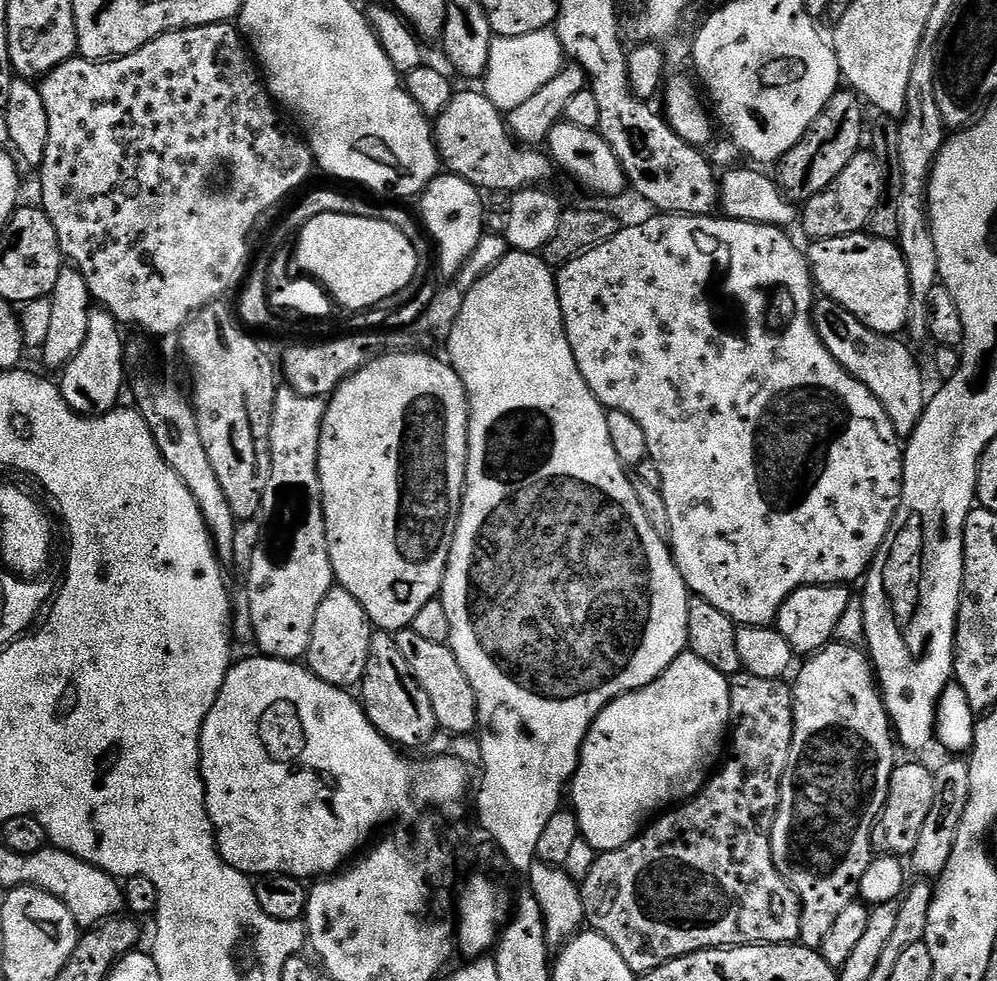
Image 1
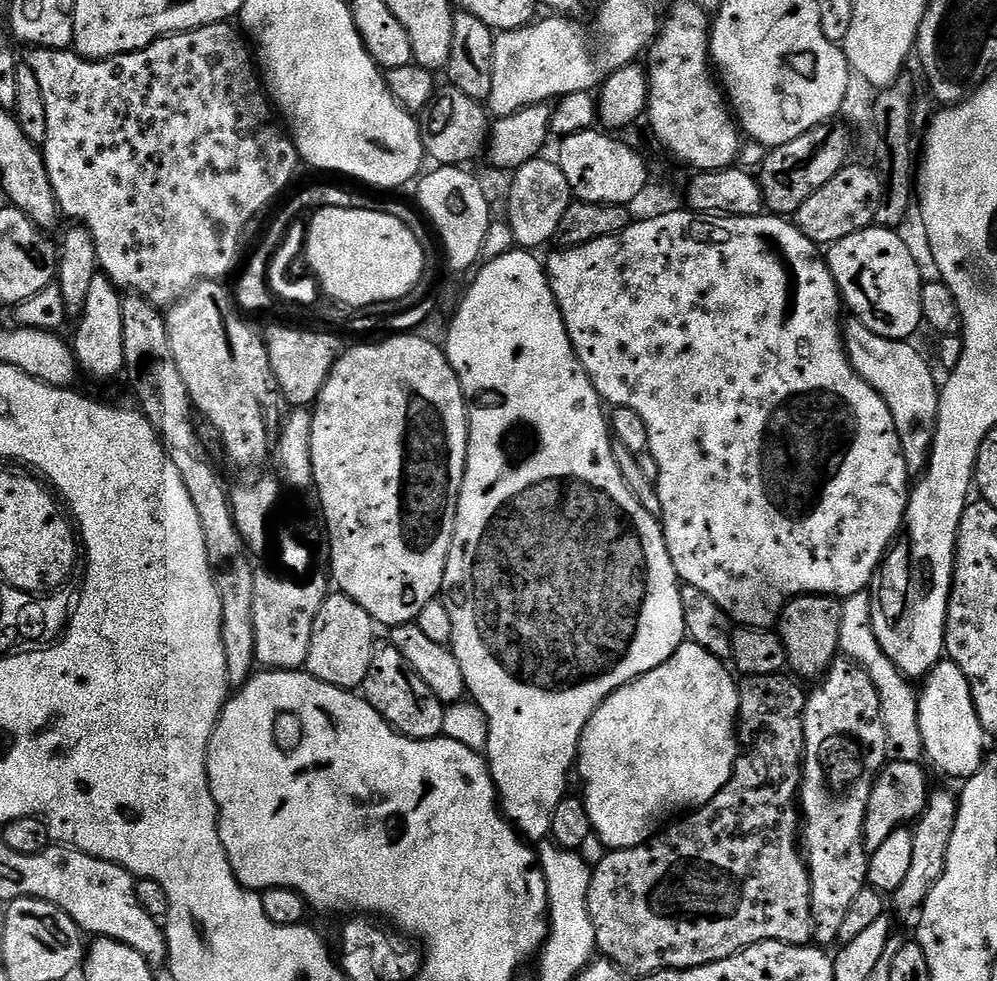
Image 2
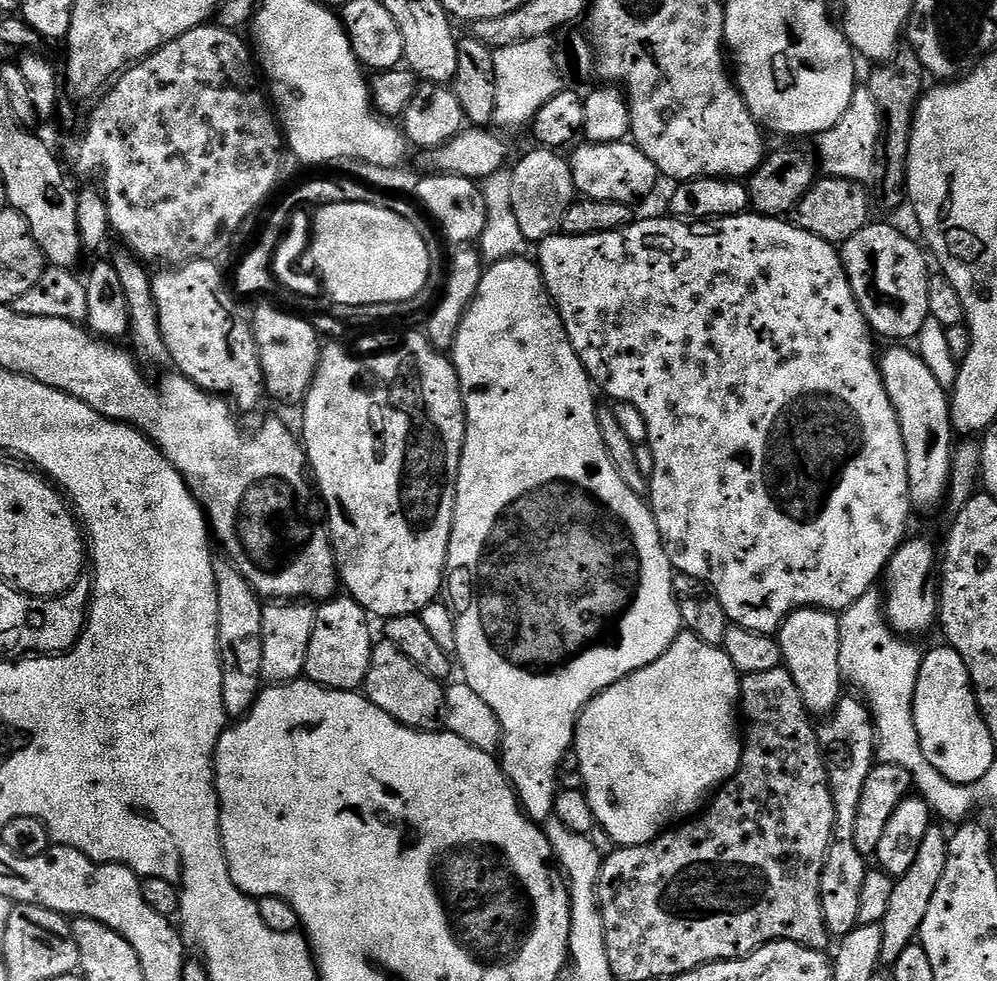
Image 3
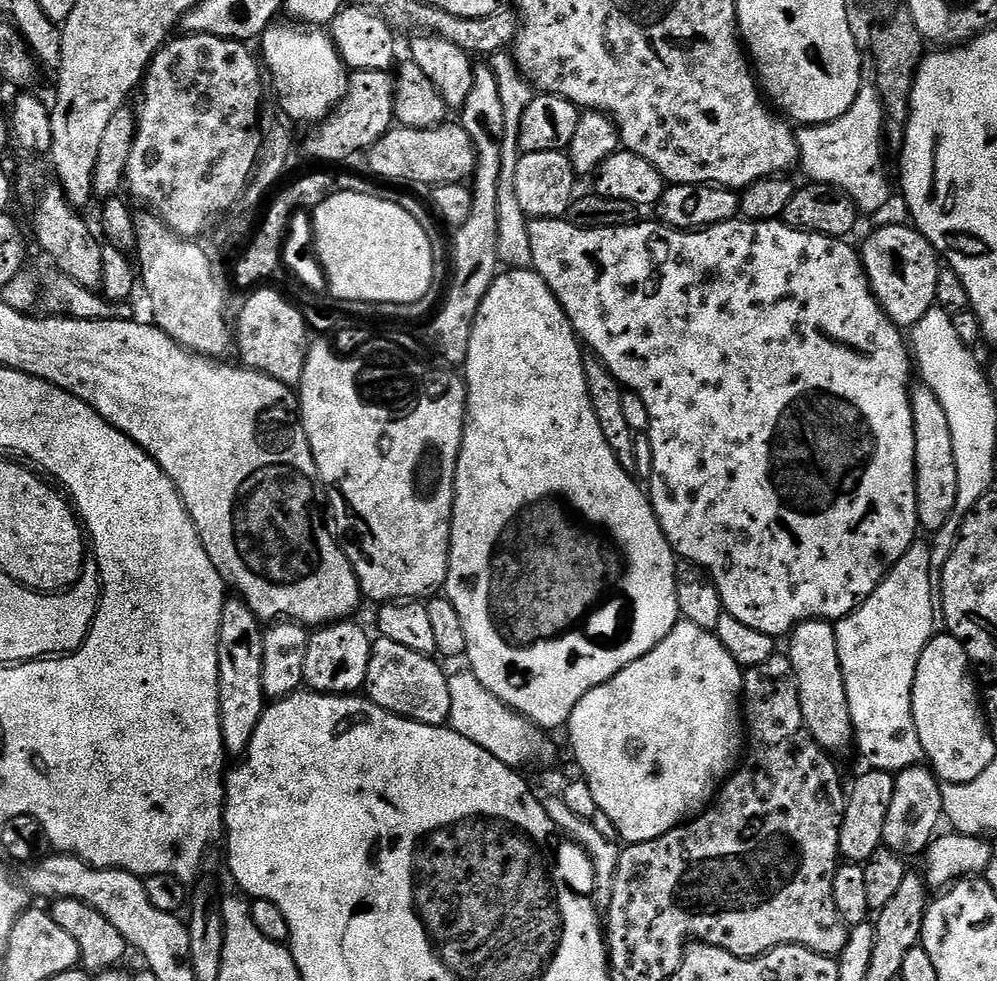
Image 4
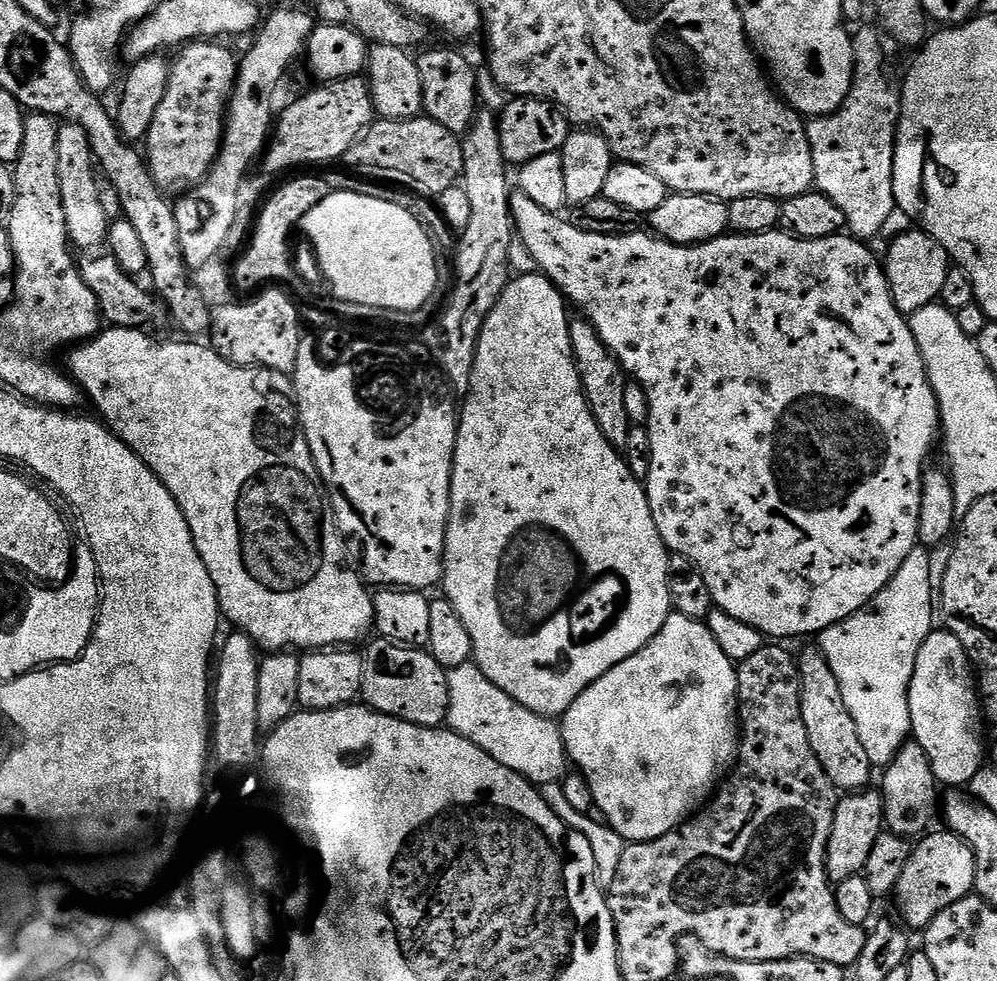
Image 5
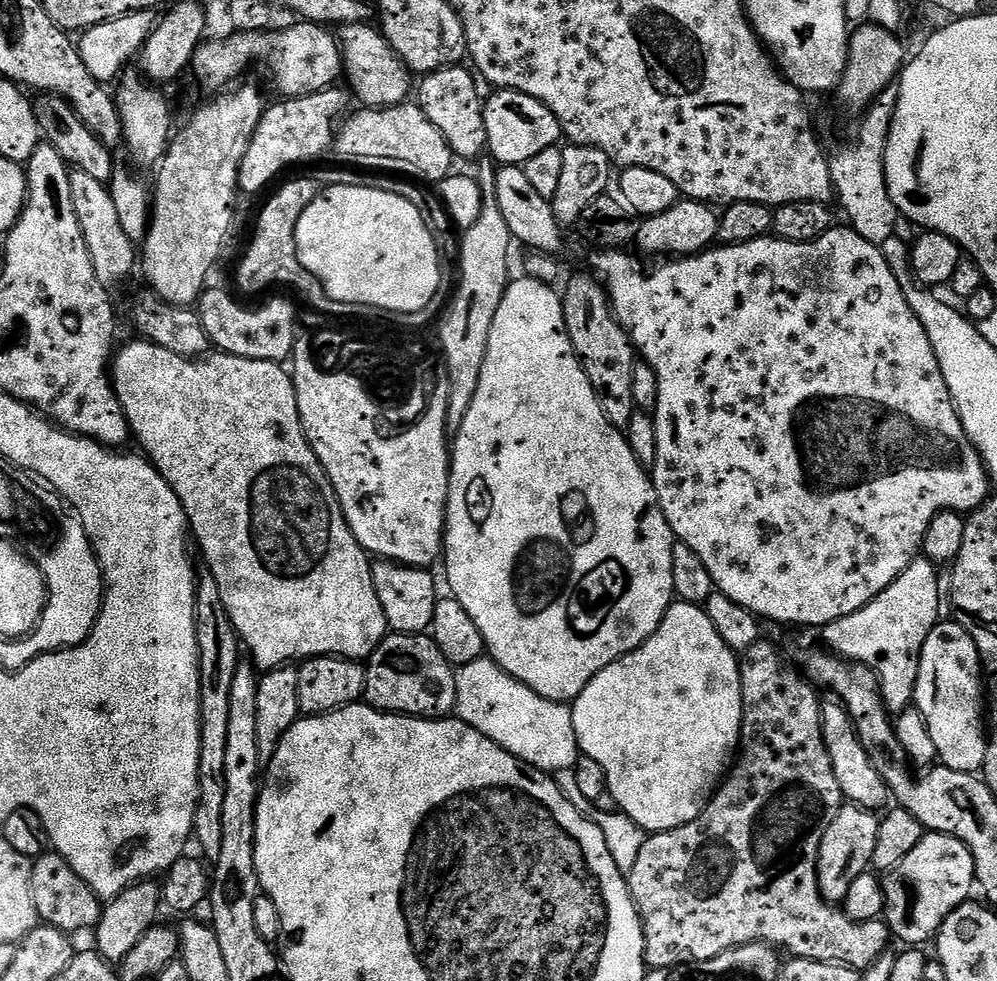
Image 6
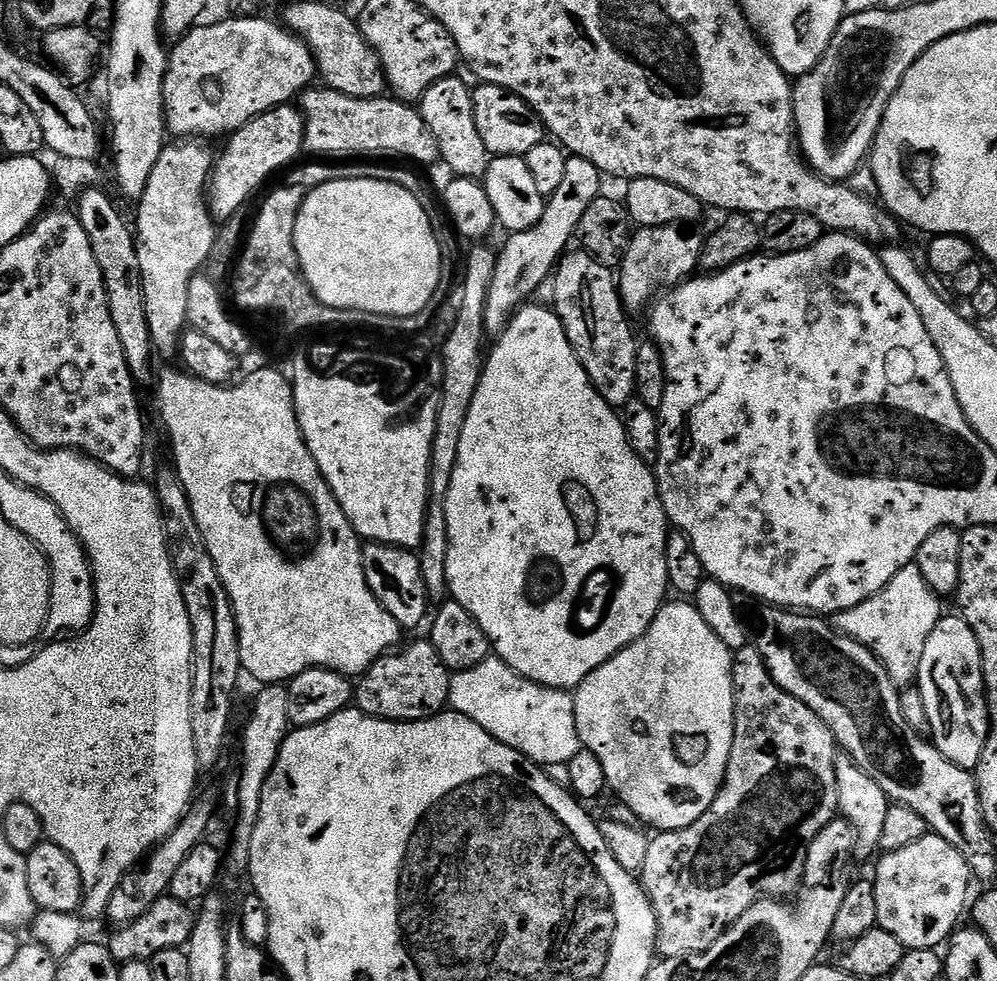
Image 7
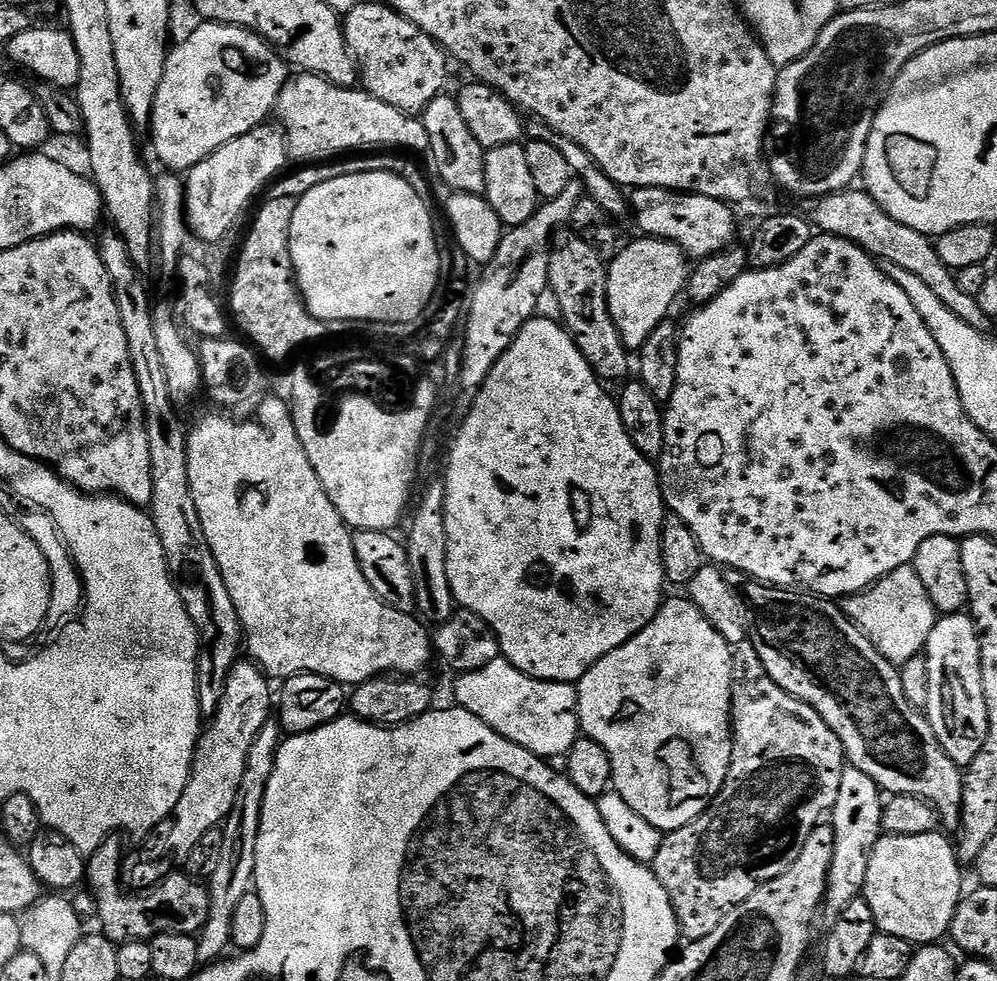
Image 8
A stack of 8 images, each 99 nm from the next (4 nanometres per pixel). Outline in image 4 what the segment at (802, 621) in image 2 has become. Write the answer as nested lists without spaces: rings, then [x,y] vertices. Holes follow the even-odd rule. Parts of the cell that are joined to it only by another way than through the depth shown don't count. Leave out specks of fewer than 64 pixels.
[[[807,620],[797,624],[787,637],[786,643],[786,655],[796,675],[802,718],[810,730],[812,739],[829,754],[837,754],[836,752],[842,751],[843,748],[851,749],[854,733],[846,686],[842,678],[842,666],[838,662],[835,623],[827,620]]]

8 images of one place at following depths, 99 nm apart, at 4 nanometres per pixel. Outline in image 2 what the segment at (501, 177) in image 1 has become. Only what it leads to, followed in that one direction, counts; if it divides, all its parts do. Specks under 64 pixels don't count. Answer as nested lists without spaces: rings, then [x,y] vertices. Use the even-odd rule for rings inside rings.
[[[451,86],[434,93],[418,113],[418,123],[425,157],[440,166],[468,166],[471,160],[481,159],[488,143],[490,116],[485,105]]]

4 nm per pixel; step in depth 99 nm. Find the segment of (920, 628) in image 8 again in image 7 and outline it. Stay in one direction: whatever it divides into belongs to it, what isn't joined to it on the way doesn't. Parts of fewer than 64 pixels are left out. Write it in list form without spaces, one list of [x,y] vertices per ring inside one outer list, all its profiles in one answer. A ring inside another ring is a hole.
[[[916,563],[906,565],[878,594],[866,598],[858,606],[835,613],[834,627],[842,634],[852,636],[864,644],[882,662],[897,686],[908,686],[920,675],[922,650],[926,650],[926,638],[942,619],[941,597],[922,578]]]

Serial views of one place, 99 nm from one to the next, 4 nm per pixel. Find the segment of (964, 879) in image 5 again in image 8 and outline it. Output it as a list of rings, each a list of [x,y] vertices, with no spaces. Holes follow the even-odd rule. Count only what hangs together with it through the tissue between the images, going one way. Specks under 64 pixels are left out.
[[[937,830],[917,836],[881,835],[880,841],[874,846],[874,854],[870,854],[870,870],[866,870],[862,893],[870,910],[874,910],[876,926],[880,932],[894,934],[894,938],[902,938],[913,946],[943,941],[951,933],[952,919],[965,895],[966,887],[953,841],[948,841],[943,834],[943,831]]]

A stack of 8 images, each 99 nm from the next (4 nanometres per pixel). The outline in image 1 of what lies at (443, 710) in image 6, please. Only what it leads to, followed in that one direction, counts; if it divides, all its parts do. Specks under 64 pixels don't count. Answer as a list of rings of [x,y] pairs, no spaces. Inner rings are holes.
[[[373,631],[370,638],[370,658],[366,662],[364,679],[358,685],[358,696],[373,726],[401,749],[423,749],[435,738],[438,725],[434,706],[430,706],[426,690],[418,686],[418,678],[414,678],[406,658],[402,658],[398,651],[393,633]]]

